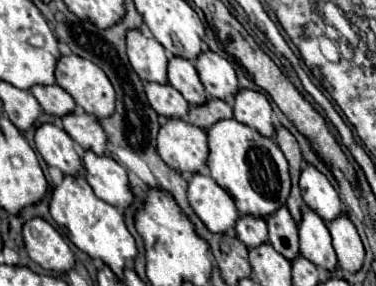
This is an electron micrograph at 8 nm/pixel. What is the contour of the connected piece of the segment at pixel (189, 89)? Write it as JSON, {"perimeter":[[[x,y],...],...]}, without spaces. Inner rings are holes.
{"perimeter":[[[171,55],[167,79],[189,101],[189,105],[201,105],[207,101],[207,93],[203,91],[195,63],[191,59],[175,59],[175,55]]]}

